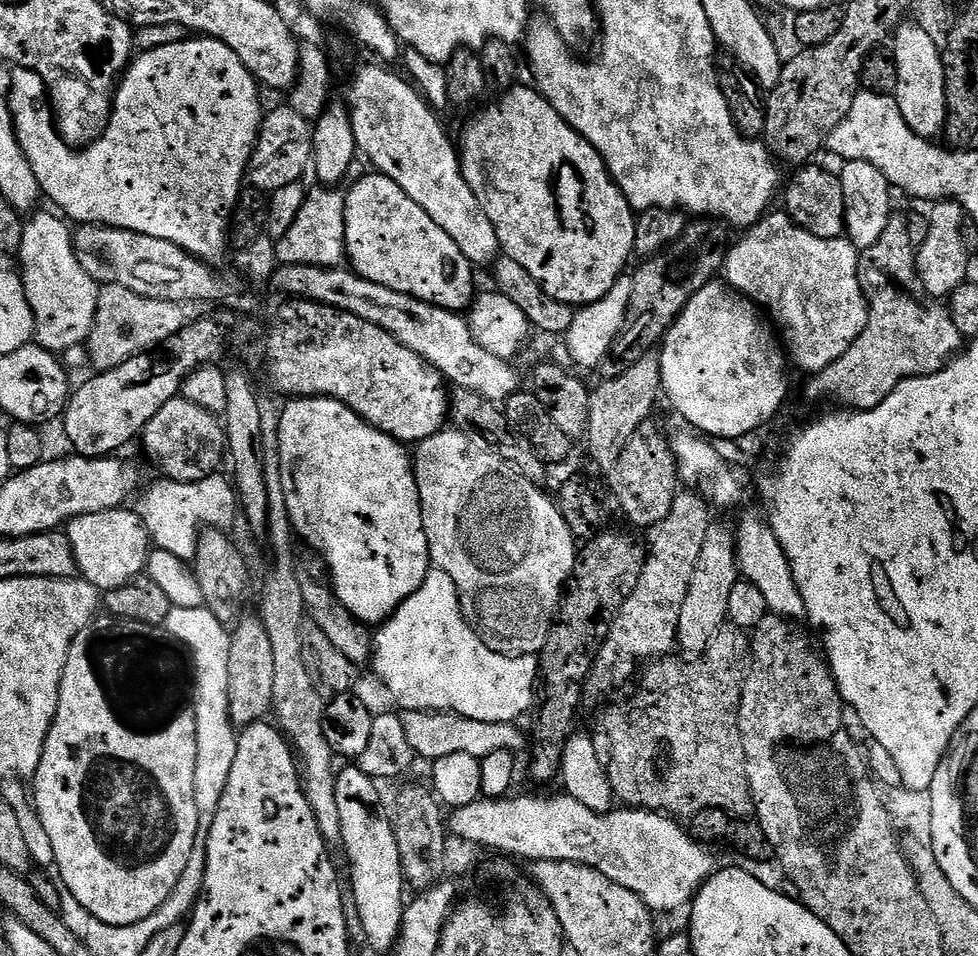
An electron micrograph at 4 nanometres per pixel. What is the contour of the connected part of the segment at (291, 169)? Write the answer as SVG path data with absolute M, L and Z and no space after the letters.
M290 106L276 108L265 115L260 122L260 133L248 163L246 180L259 192L271 194L282 190L282 186L290 186L301 179L304 171L309 171L312 164L312 130L313 125L302 114L298 114Z

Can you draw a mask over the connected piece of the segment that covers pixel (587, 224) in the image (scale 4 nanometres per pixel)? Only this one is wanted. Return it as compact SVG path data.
M513 86L507 92L497 95L493 104L486 105L465 126L464 137L458 140L460 170L464 173L470 190L474 190L474 198L478 198L478 202L482 202L482 210L486 210L486 218L490 218L500 239L503 255L518 262L518 266L522 266L522 270L526 270L526 274L530 274L530 278L539 282L542 290L546 290L546 294L550 294L550 298L573 306L593 304L598 302L598 298L602 298L608 293L610 286L614 286L616 279L627 269L624 267L627 266L628 259L633 259L636 246L637 213L628 205L628 199L622 194L620 187L613 182L598 150L594 150L594 146L590 146L590 142L586 142L584 136L579 136L558 114L558 110L554 110L554 106L550 106L550 102L546 102L546 98L536 91L535 87L520 87Z

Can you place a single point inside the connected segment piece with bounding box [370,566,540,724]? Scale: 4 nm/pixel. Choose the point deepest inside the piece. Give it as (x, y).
(426, 654)

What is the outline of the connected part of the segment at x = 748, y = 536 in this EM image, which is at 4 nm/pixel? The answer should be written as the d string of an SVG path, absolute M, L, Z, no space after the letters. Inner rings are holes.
M748 516L740 524L740 532L735 533L736 562L740 566L740 575L749 580L758 590L762 590L762 598L766 598L766 606L773 616L783 616L793 622L805 619L802 594L794 582L794 574L790 570L790 562L767 523L764 524L756 516Z

